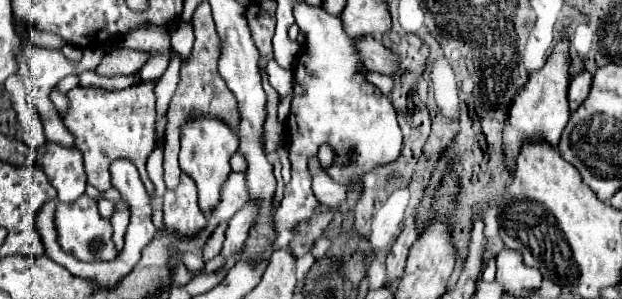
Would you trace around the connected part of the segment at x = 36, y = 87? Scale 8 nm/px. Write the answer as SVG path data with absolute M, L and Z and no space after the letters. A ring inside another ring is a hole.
M34 47L30 51L26 51L26 57L22 57L22 65L18 69L18 75L22 75L26 81L30 81L30 93L28 93L28 103L34 107L34 111L38 113L42 125L44 125L44 133L48 141L60 143L60 145L74 145L74 139L70 137L70 133L66 133L66 127L60 121L60 115L56 111L56 107L52 105L48 93L52 91L54 85L58 85L60 79L64 79L66 75L80 75L84 71L94 71L98 61L102 59L104 51L102 49L84 49L84 57L80 61L70 61L62 55L62 51L50 51L50 49L42 49L42 47Z

